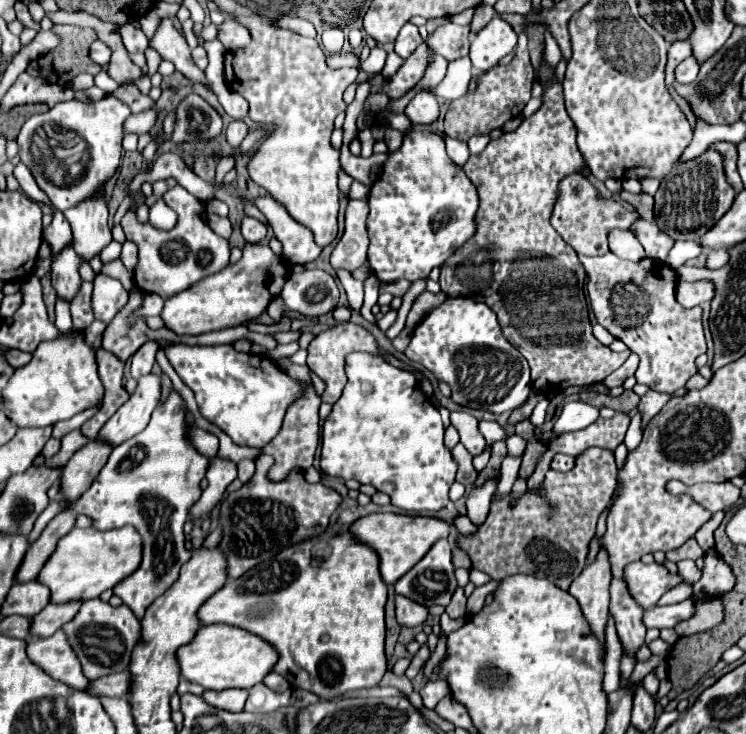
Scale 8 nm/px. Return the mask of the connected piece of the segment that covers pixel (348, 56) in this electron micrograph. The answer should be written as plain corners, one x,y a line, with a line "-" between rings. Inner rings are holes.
354,51
326,55
326,65
328,65
330,69
340,69
340,67
356,67
358,63
360,63
360,59
354,55

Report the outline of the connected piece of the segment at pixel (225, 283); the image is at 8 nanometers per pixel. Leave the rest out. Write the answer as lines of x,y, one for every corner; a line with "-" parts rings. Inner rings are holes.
246,245
244,255
236,265
228,265
220,273
192,285
188,291
168,297
160,317
176,335
202,335
224,327
242,325
254,321
268,307
268,303
280,295
286,277
286,263
278,259
268,245

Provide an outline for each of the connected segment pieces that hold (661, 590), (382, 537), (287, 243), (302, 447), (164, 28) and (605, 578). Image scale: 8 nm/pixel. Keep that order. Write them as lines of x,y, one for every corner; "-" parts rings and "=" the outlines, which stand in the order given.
636,561
628,565
626,573
626,583
630,585
632,597
642,605
642,607
654,607
654,603
672,587
680,585
684,579
680,575
670,573
666,567
658,563
644,565
642,561
=
374,513
358,519
350,531
358,541
376,549
380,557
380,573
384,583
396,583
402,575
406,575
438,541
450,535
450,523
438,517
422,517
422,515
398,515
398,513
=
266,195
256,199
256,207
270,223
276,239
284,245
284,259
288,261
288,265
308,263
320,255
312,231
288,217
288,211
280,203
272,201
272,197
=
286,357
280,359
282,361
282,367
290,373
290,377
296,377
298,381
308,381
308,397
302,397
300,401
296,401
296,405
292,405
292,409
288,409
286,417
284,417
284,425
282,425
282,431
262,449
264,453
272,455
276,459
274,467
270,469
268,473
268,479
278,483
282,479
286,479
296,467
302,467
302,469
308,469
312,467
314,463
314,455
316,455
316,447
318,447
318,441
320,441
320,415
318,415
318,409
320,409
320,399
318,395
314,393
314,387
312,387
312,381
310,381
310,375
308,375
308,367
302,367
302,365
296,365
292,361
288,361
=
172,19
162,21
162,25
156,31
150,47
154,47
162,55
162,59
172,61
176,65
176,71
180,71
186,79
190,79
194,83
202,83
210,89
204,71
194,65
192,55
190,55
190,47
188,47
184,35
176,31
=
602,549
600,557
596,559
596,565
586,565
584,573
580,573
580,577
576,577
576,581
570,585
570,595
576,597
586,621
590,623
592,633
602,643
602,659
606,655
604,631
610,617
610,609
608,609
610,579
612,573
608,569
608,553
604,553

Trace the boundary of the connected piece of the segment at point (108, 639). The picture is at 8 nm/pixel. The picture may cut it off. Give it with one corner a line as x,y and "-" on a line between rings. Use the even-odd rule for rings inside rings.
90,599
84,603
84,609
68,623
64,625
64,631
70,639
72,649
80,657
84,675
88,679
98,679
110,673
120,673
128,669
130,657
134,647
140,643
140,621
136,615
126,607
112,607
108,603
102,603
100,599

